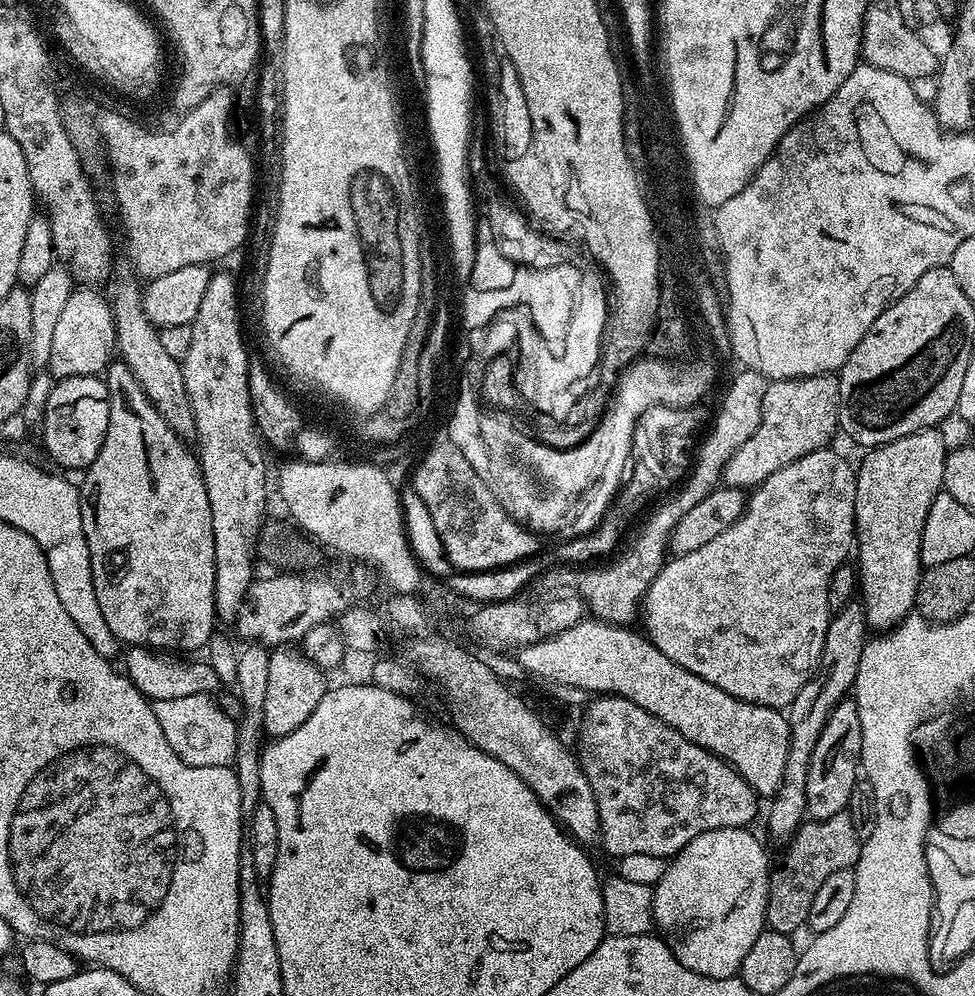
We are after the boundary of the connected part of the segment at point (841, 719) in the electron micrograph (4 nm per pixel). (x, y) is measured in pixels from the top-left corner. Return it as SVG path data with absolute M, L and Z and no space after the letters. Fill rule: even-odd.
M845 698L830 714L810 760L810 770L806 776L806 806L811 819L834 818L834 814L847 809L850 794L862 772L861 750L862 726L858 722L858 706L855 699Z

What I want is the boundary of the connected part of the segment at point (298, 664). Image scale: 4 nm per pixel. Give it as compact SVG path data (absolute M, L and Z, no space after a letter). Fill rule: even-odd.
M276 646L269 651L270 678L266 682L266 702L264 703L264 726L263 729L269 737L285 736L294 734L314 710L318 710L318 702L327 694L330 681L327 680L325 669L319 668L313 660L308 659L303 651L296 646Z

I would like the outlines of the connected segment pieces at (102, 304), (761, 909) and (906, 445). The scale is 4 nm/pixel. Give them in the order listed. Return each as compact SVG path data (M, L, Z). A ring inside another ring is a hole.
M80 286L70 294L70 302L62 309L54 326L50 358L46 365L49 376L57 381L75 376L100 376L113 363L116 352L116 323L107 295L96 292L95 287Z
M723 828L698 834L676 853L652 889L655 927L686 970L719 980L736 976L750 946L766 930L769 879L770 863L752 830Z
M924 428L914 434L906 434L906 438L898 438L889 444L881 444L880 447L865 451L864 461L856 468L856 539L854 541L854 552L860 555L858 563L858 592L862 597L864 605L864 617L868 619L869 629L877 633L884 634L900 624L916 608L916 591L920 585L922 575L922 565L920 563L920 539L922 530L926 526L926 518L934 498L939 494L944 486L944 459L948 457L949 445L944 445L944 436L936 428Z

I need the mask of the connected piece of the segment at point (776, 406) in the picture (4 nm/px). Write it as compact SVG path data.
M835 375L799 376L793 380L773 380L768 385L762 400L762 418L758 422L758 430L742 442L733 456L724 464L723 483L729 488L754 490L770 474L782 470L782 466L790 466L798 458L810 454L819 448L827 448L833 442L832 435L838 432L838 413L840 411L840 381Z

